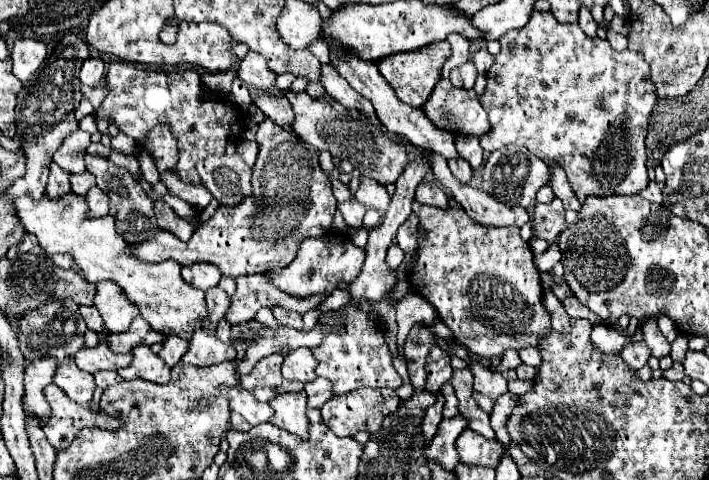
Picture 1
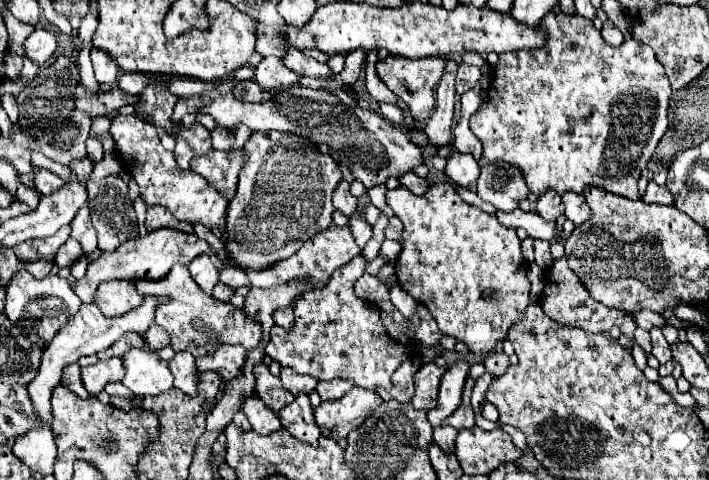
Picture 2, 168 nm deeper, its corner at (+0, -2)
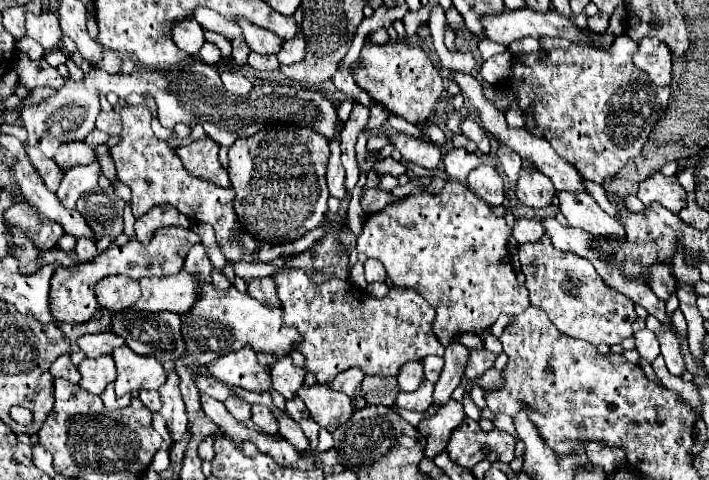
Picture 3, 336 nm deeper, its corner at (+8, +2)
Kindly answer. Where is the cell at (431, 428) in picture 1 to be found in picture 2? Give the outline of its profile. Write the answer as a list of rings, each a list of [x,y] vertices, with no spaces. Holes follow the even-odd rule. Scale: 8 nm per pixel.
[[[458,359],[442,375],[440,393],[438,393],[438,405],[432,411],[428,411],[428,421],[432,423],[432,427],[438,427],[460,405],[462,387],[464,387],[464,381],[468,377],[468,369],[470,369],[470,363],[464,361],[464,359]]]

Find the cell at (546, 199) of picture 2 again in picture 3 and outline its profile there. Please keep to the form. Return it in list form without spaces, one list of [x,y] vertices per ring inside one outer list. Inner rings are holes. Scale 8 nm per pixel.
[[[534,169],[532,173],[520,171],[520,179],[516,185],[516,197],[530,207],[548,207],[552,203],[556,189],[552,187],[552,181]]]

